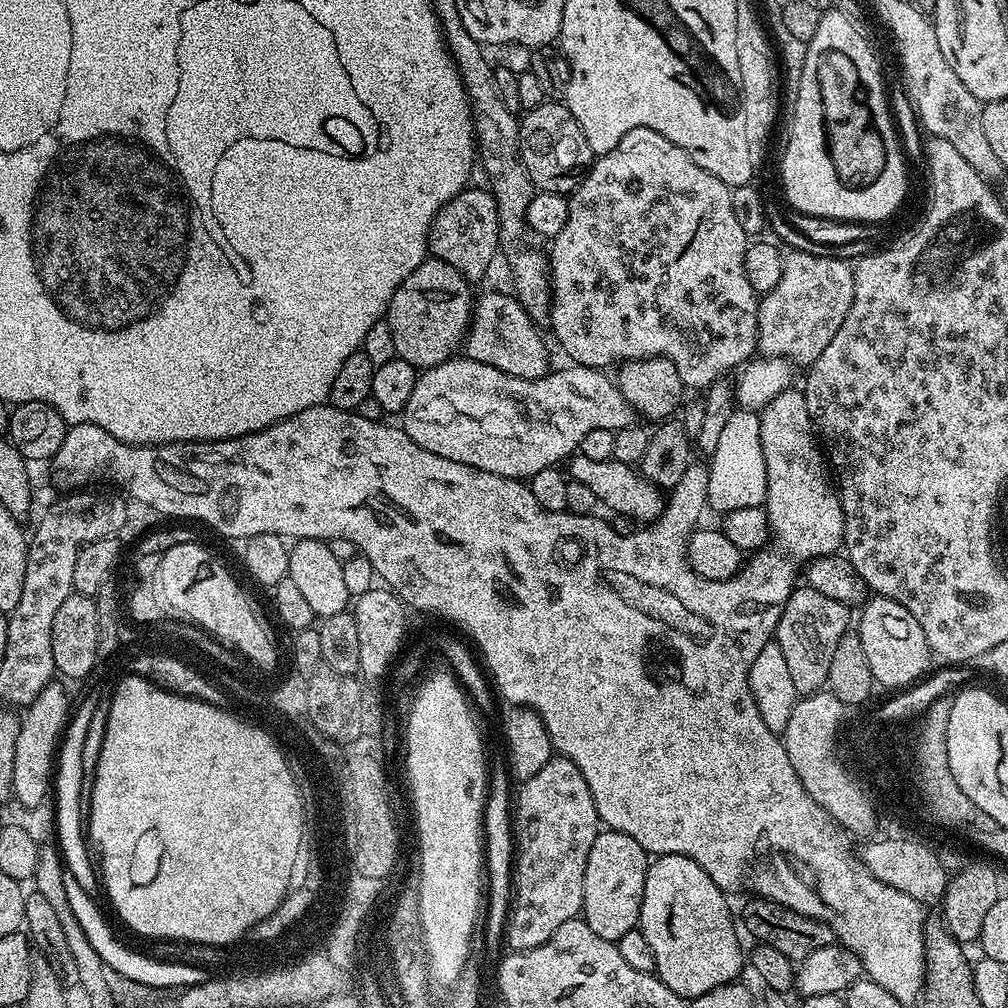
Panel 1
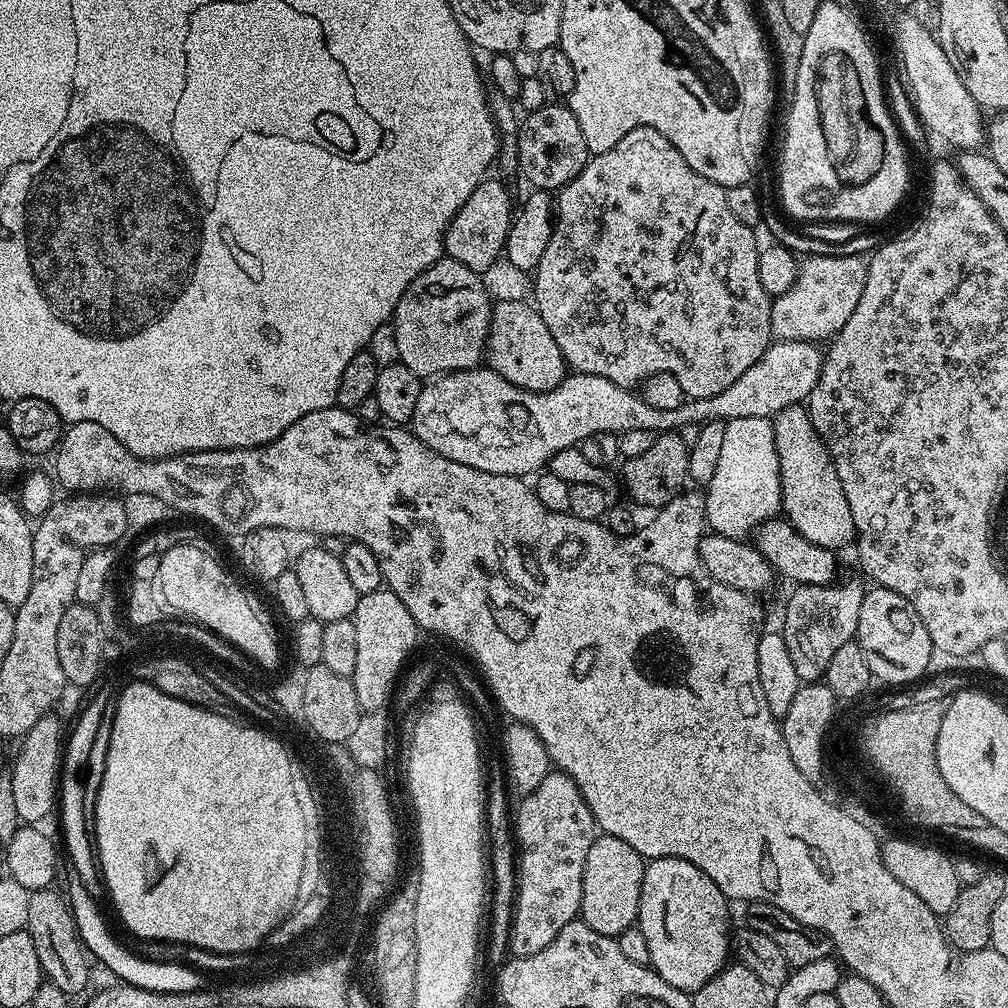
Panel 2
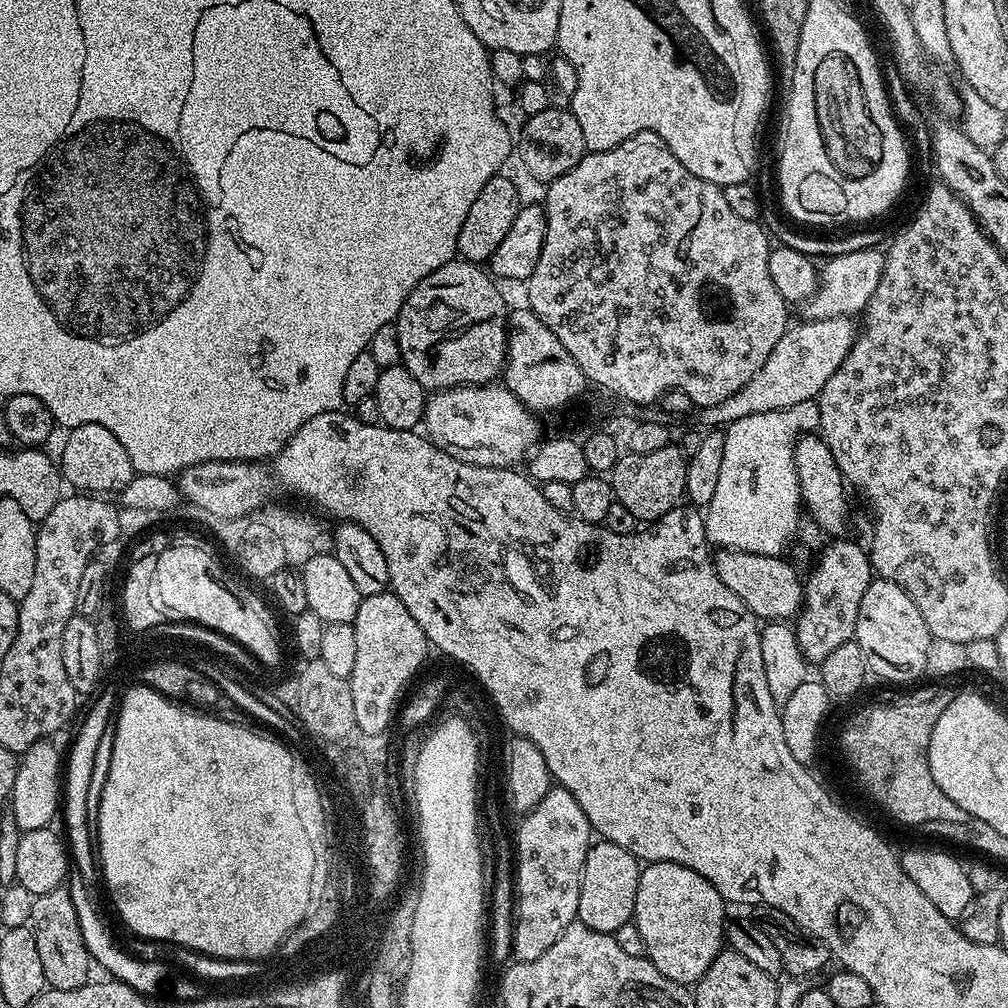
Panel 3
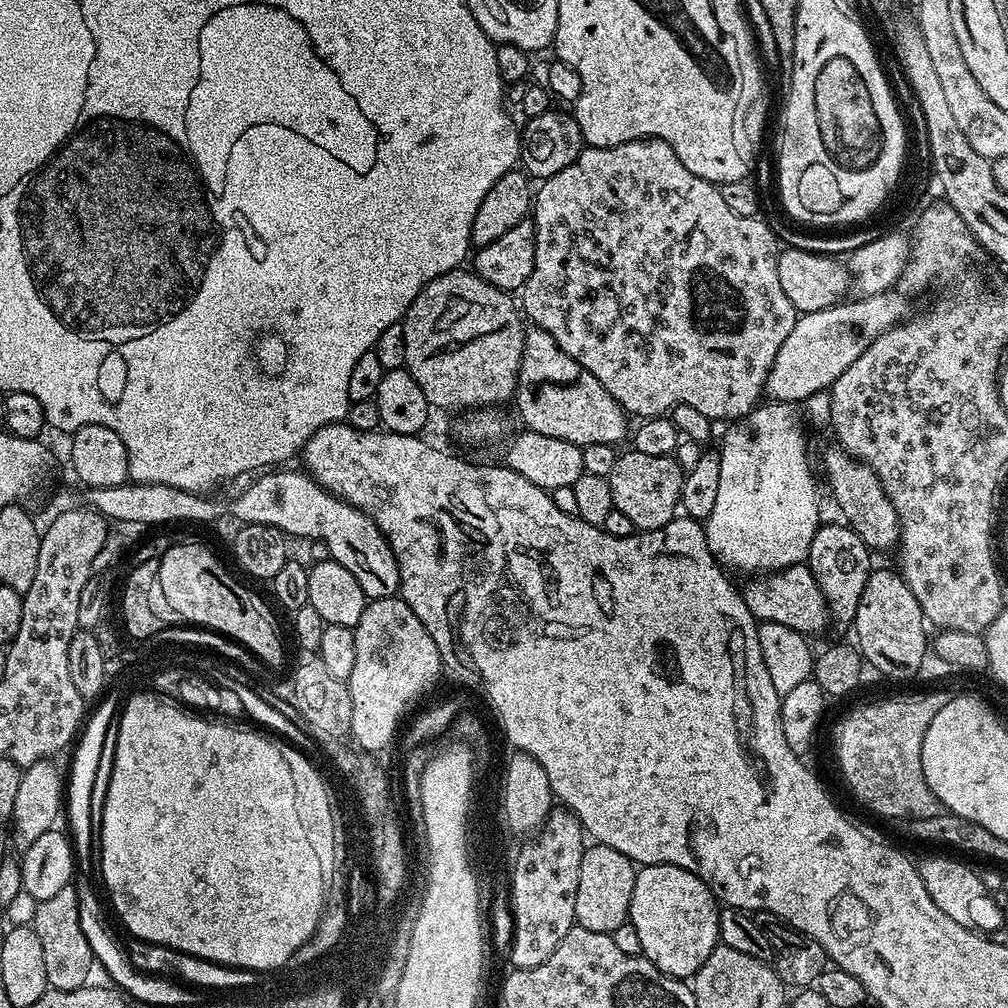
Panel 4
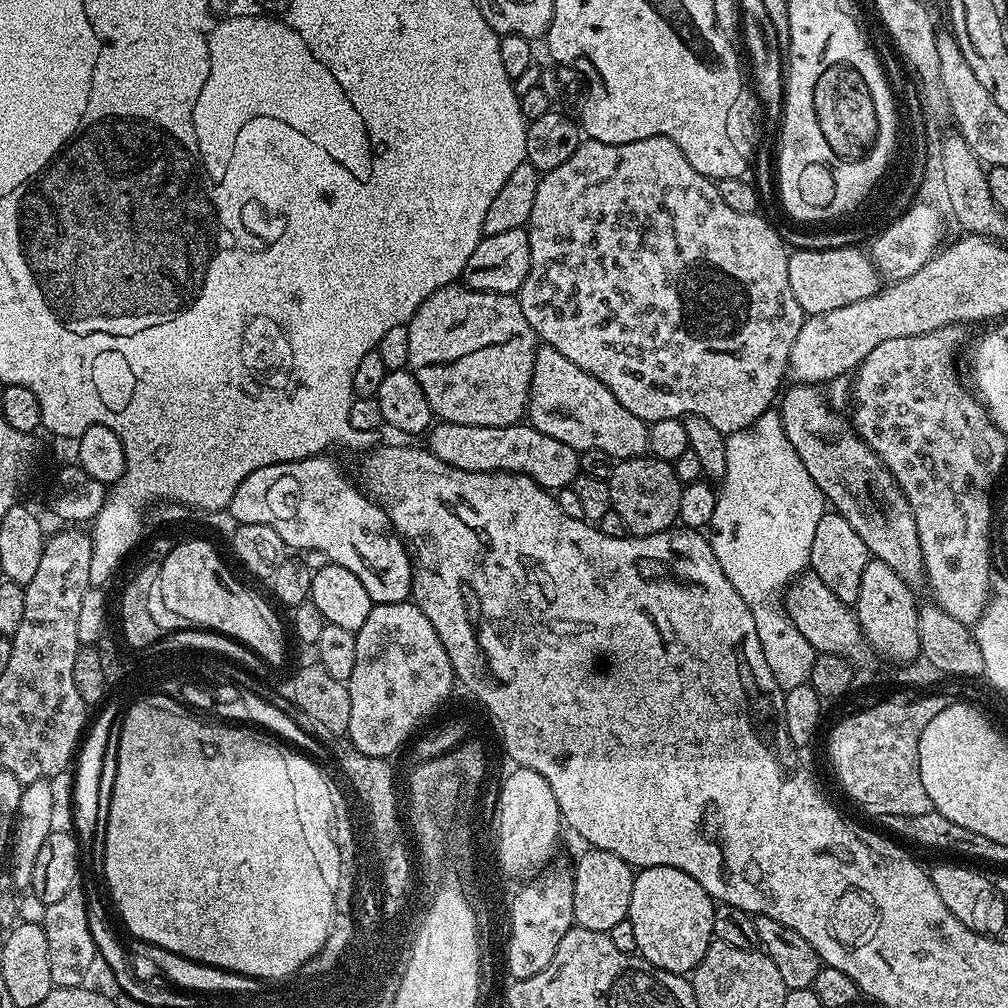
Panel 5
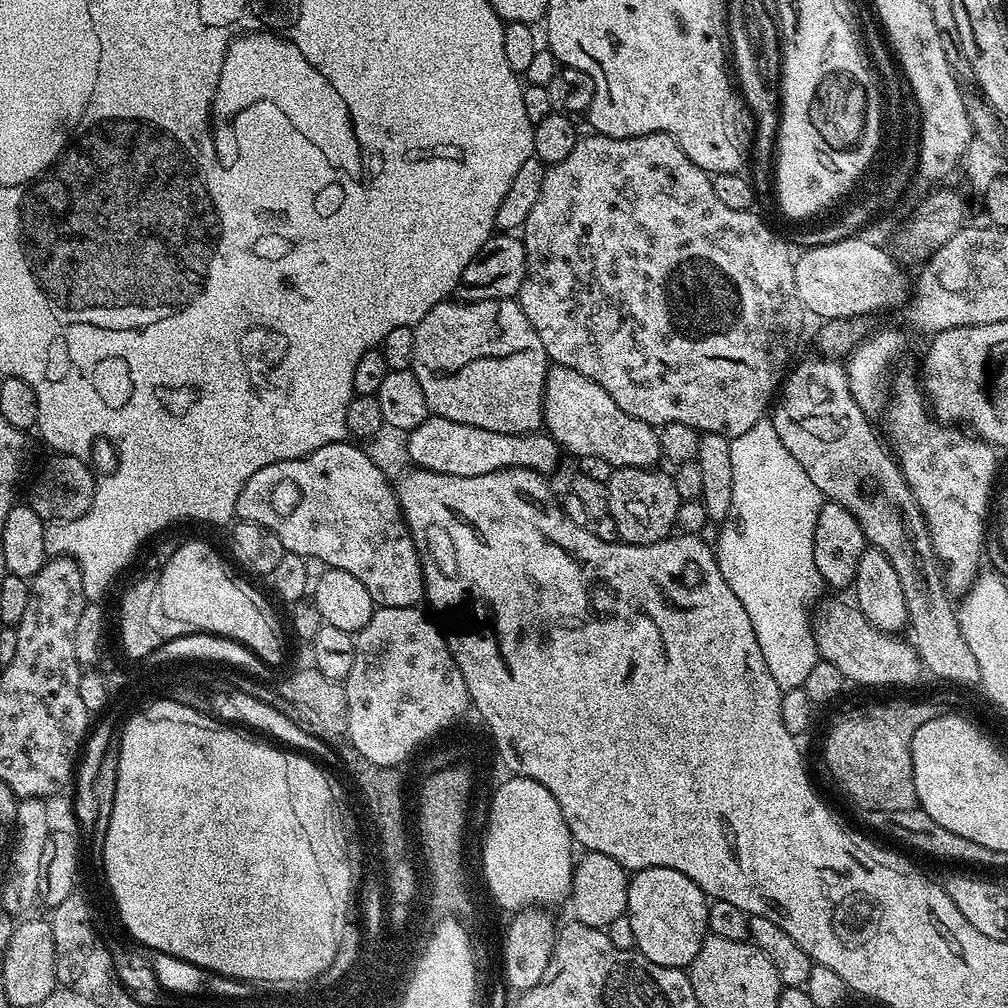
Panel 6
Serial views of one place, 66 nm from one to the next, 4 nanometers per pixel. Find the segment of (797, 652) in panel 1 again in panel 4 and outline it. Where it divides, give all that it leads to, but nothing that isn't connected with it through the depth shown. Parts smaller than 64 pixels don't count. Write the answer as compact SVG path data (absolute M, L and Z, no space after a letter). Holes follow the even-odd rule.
M821 523L810 542L806 563L828 604L829 617L835 623L837 620L840 624L851 625L856 618L858 598L862 598L862 590L868 581L868 573L873 571L874 563L868 557L871 556L870 549L864 545L858 533L847 523L839 523Z

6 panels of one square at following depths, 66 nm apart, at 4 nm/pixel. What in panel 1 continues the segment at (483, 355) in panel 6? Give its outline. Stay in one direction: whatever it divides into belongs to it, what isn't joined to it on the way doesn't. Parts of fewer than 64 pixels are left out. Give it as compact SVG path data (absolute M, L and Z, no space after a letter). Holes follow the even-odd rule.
M425 258L422 266L394 290L394 298L390 298L390 306L386 319L390 326L390 334L394 334L394 350L397 357L410 362L418 370L433 368L444 360L455 357L461 351L464 337L468 334L468 326L472 322L472 306L474 303L473 285L454 266L435 258Z

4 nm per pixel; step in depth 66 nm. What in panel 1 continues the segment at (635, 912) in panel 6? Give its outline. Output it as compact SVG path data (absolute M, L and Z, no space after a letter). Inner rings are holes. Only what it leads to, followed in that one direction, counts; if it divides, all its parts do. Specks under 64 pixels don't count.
M656 856L649 863L638 927L646 942L650 942L656 963L655 975L670 986L674 994L683 996L685 1001L691 1002L718 986L733 983L745 971L746 956L740 953L740 940L736 937L736 924L732 921L728 900L729 897L714 882L714 878L710 878L710 874L706 874L706 870L702 870L702 866L698 866L698 862L689 856Z

